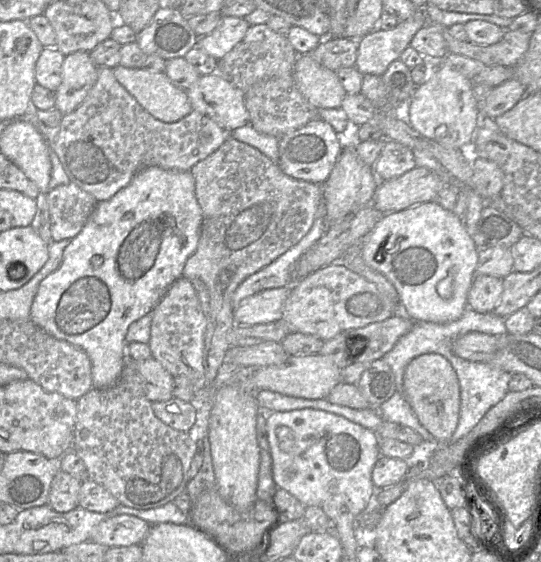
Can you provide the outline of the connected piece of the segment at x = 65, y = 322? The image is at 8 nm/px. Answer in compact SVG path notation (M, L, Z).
M157 166L139 170L130 183L119 190L113 197L99 201L82 230L70 240L64 249L58 267L39 284L37 293L30 308L30 320L53 337L69 342L85 351L92 366L92 387L106 389L115 385L120 378L127 358L126 333L134 321L153 311L168 288L182 276L185 263L197 249L201 234L202 210L195 194L195 179L190 171L166 170Z

